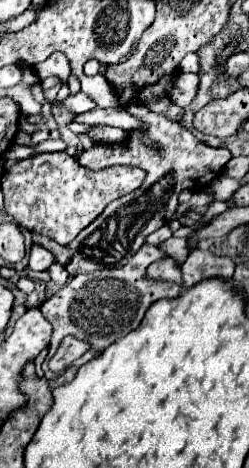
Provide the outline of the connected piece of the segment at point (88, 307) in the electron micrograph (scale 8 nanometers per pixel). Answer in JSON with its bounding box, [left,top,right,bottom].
[40,245,180,368]

